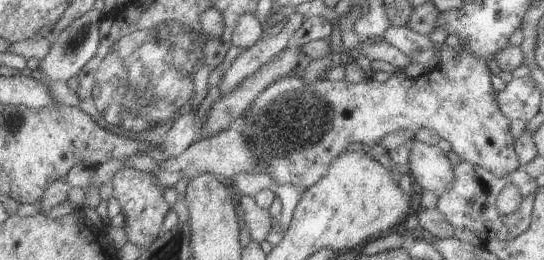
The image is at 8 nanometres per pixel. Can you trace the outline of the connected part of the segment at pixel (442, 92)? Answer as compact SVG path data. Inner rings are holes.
M509 45L487 58L479 58L467 48L461 47L459 54L457 52L458 49L445 46L439 52L442 55L441 64L435 69L425 71L417 77L392 76L384 82L373 80L352 83L345 79L331 81L322 78L307 83L301 78L301 73L293 77L281 77L255 97L236 126L243 131L251 152L258 156L261 162L269 164L265 173L279 185L291 184L309 188L329 172L330 162L345 151L349 144L360 143L364 147L371 147L375 143L379 144L384 135L390 132L416 133L419 128L429 128L437 132L440 138L448 140L453 152L457 153L461 160L486 168L495 176L503 178L521 166L509 129L511 119L503 116L501 108L497 106L496 90L491 85L492 74L487 64L495 60L502 71L512 72L523 65L523 50L520 46Z

